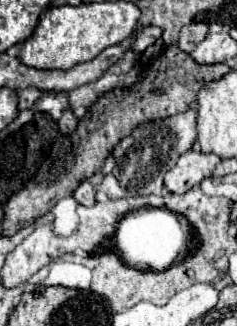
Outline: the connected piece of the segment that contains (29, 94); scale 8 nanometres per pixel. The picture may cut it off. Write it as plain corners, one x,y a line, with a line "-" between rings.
24,88
24,90
18,92
18,96
20,96
18,108
24,110
24,108
32,108
32,104
42,96
42,90
38,90
38,88

